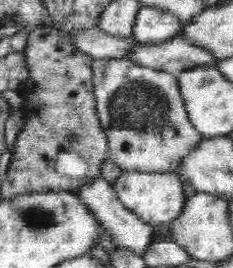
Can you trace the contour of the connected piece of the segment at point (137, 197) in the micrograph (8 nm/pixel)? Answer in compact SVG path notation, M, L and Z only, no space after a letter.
M123 171L123 173L112 184L118 199L122 205L129 209L132 213L135 213L144 223L151 225L152 227L168 225L173 223L173 220L177 219L184 212L185 205L187 205L187 197L183 192L183 181L180 176L174 172L142 172L142 171Z

